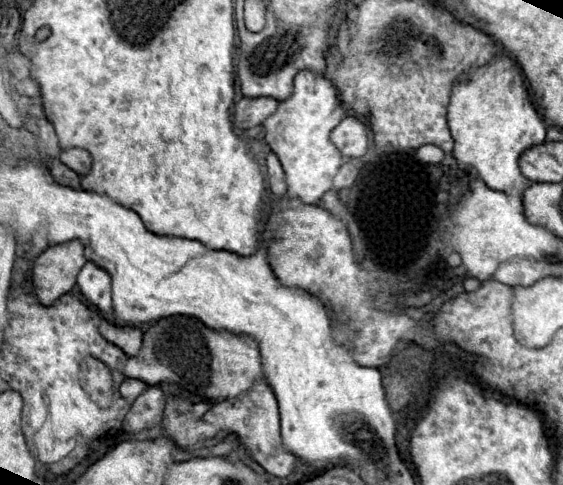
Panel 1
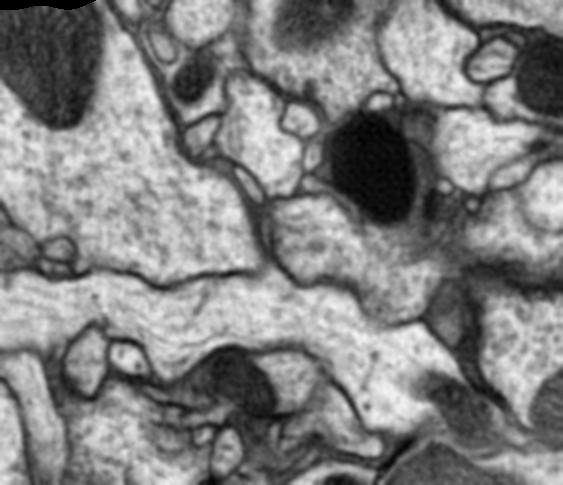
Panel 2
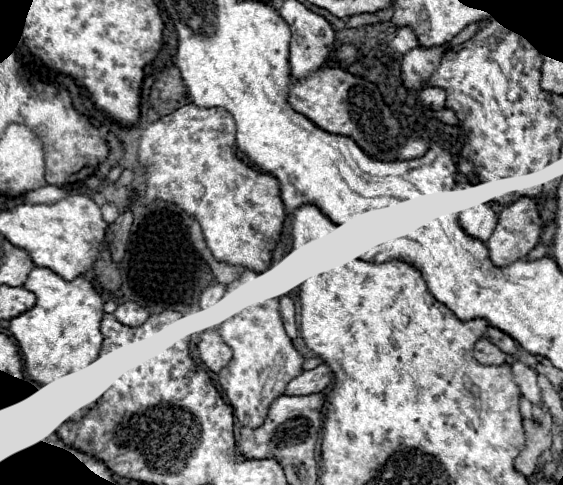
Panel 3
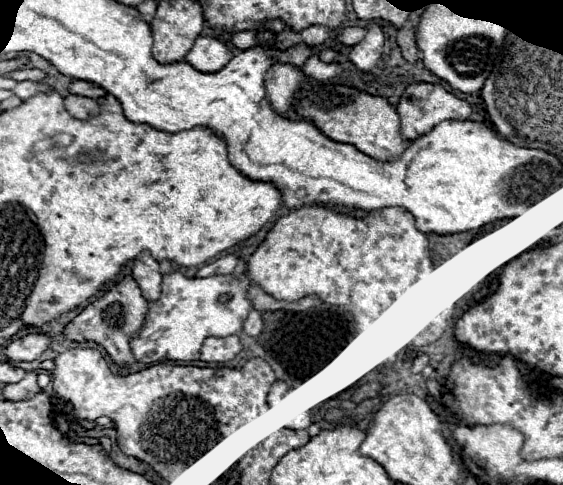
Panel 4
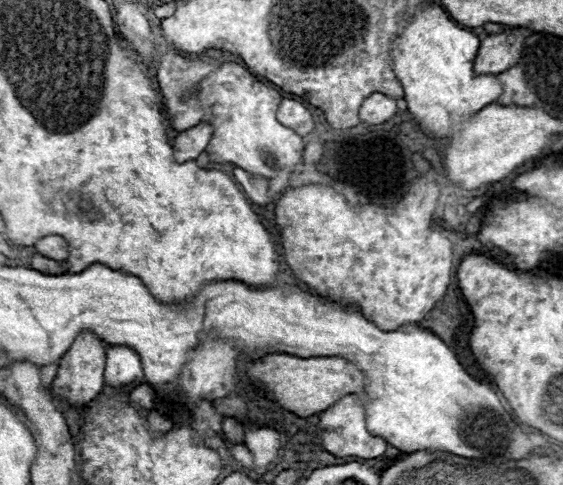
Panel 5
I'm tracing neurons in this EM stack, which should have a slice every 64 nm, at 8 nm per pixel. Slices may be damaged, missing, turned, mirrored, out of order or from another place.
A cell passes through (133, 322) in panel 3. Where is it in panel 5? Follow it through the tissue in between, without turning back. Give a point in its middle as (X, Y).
(378, 109)

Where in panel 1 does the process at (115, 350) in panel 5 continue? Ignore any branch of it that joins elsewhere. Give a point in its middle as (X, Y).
(96, 281)

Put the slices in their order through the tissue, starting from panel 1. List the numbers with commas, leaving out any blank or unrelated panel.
1, 2, 3, 4, 5

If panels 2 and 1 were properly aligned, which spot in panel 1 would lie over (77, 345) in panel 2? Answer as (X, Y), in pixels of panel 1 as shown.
(53, 252)

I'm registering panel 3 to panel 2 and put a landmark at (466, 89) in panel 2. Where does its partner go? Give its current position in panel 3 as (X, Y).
(45, 290)

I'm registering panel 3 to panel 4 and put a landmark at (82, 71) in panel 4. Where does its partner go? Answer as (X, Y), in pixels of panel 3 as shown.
(522, 336)

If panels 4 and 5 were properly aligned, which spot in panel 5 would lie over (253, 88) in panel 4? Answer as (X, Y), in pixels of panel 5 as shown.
(180, 357)

